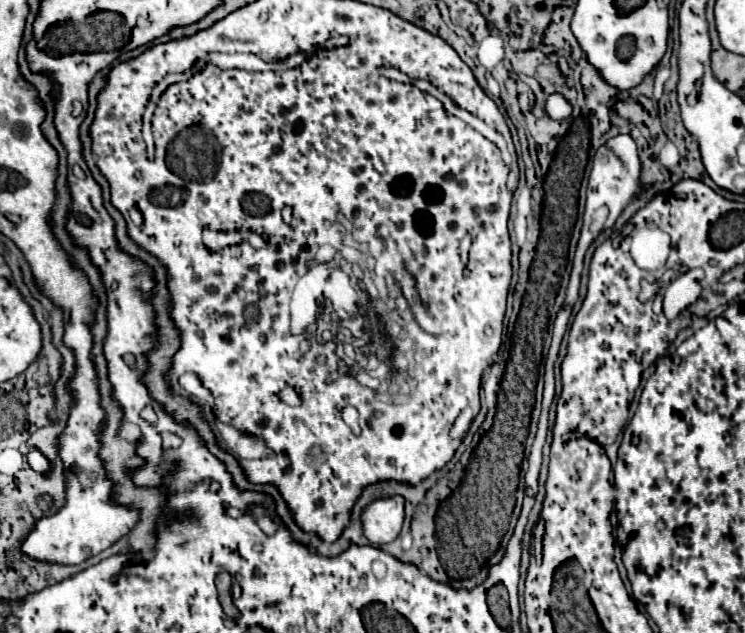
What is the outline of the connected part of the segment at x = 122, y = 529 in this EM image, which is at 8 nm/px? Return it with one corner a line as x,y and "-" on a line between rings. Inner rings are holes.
86,462
86,470
78,474
78,482
84,490
74,490
74,502
80,506
76,510
76,520
62,520
62,518
38,518
34,520
32,530
28,532
26,540
20,546
20,552
36,562
48,562
48,564
82,564
90,556
100,554
108,546
112,546
118,538
126,536
128,530
138,522
138,512
126,510
124,506
110,504
110,482
106,482
104,470
100,462
-
92,494
92,502
90,502

